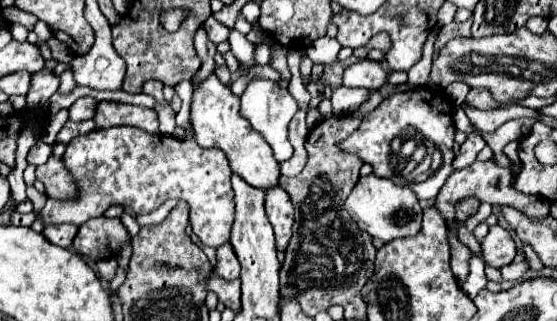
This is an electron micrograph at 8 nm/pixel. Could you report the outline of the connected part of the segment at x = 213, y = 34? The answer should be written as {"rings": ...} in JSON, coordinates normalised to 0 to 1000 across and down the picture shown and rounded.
{"rings":[[[373,53],[370,59],[370,72],[366,72],[366,90],[370,90],[370,109],[373,109],[373,121],[381,128],[381,134],[399,134],[399,128],[406,128],[406,84],[399,78],[399,72],[391,72],[384,53]]]}

